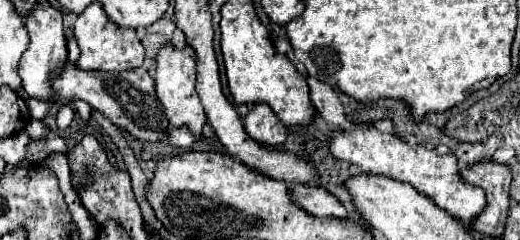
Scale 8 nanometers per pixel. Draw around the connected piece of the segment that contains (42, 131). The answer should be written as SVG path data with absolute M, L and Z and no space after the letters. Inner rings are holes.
M31 120L29 126L25 126L25 130L31 136L31 140L41 140L41 138L45 138L51 132L41 120Z

